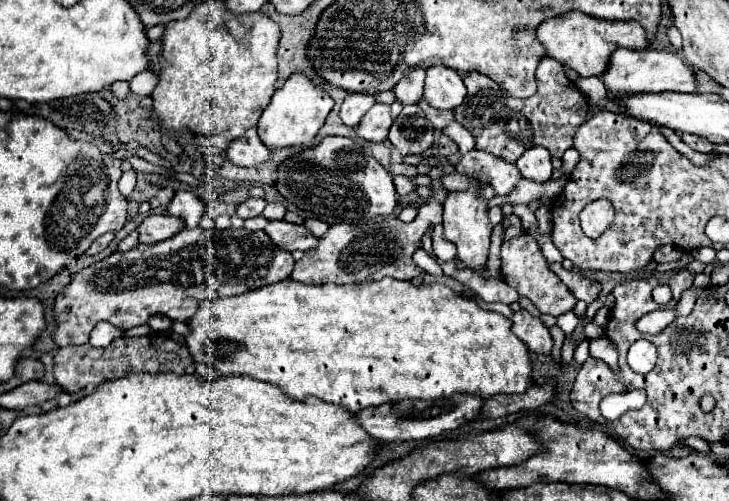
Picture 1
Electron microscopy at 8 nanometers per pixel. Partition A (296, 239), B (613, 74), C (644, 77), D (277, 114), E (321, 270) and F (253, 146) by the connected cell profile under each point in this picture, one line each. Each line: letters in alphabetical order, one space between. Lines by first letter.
A
B C
D
E
F

